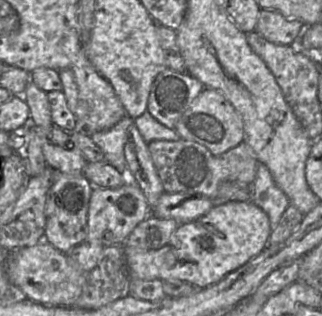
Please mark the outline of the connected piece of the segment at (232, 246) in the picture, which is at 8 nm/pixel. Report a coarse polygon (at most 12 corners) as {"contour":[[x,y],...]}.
{"contour":[[252,201],[214,205],[158,250],[122,247],[130,279],[207,288],[268,245]]}

